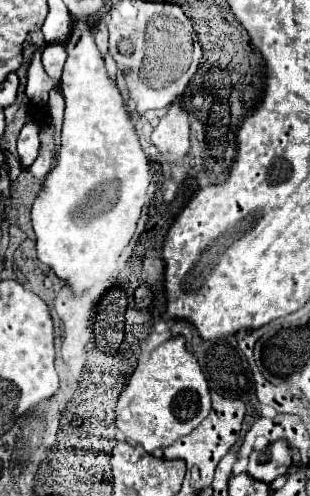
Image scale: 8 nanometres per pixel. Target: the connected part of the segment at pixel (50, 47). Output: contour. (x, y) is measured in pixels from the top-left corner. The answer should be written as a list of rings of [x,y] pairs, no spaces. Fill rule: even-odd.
[[[47,44],[43,54],[41,54],[41,62],[43,62],[45,72],[55,82],[59,82],[61,80],[61,70],[63,70],[63,64],[65,64],[65,46],[63,44]]]

